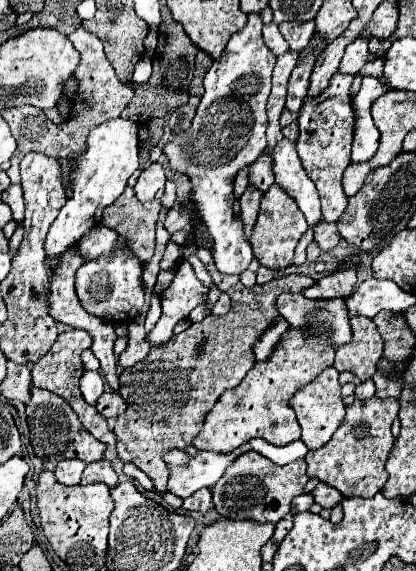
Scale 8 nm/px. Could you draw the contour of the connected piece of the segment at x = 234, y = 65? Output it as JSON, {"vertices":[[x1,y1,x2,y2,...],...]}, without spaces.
{"vertices":[[249,16,243,30,235,32,221,58,205,74,205,94,193,118,193,126,163,146,173,170,187,174,193,184,193,200,201,206,203,222,213,238,213,258,221,272,241,274,251,262,251,244,245,240,243,220,233,212,233,182,245,164,253,164,267,146,267,96,271,92,271,72,275,56,263,42,263,22]]}

